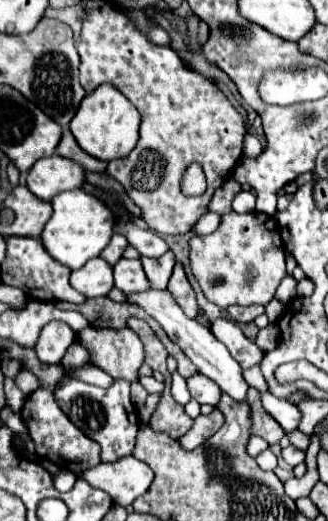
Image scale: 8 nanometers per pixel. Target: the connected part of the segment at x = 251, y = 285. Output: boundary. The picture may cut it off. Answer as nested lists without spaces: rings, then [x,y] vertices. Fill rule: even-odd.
[[[230,212],[222,216],[222,224],[214,234],[194,236],[190,240],[190,266],[198,278],[202,292],[220,308],[232,304],[268,304],[280,280],[286,276],[286,252],[280,236],[280,226],[274,216],[250,212]]]

